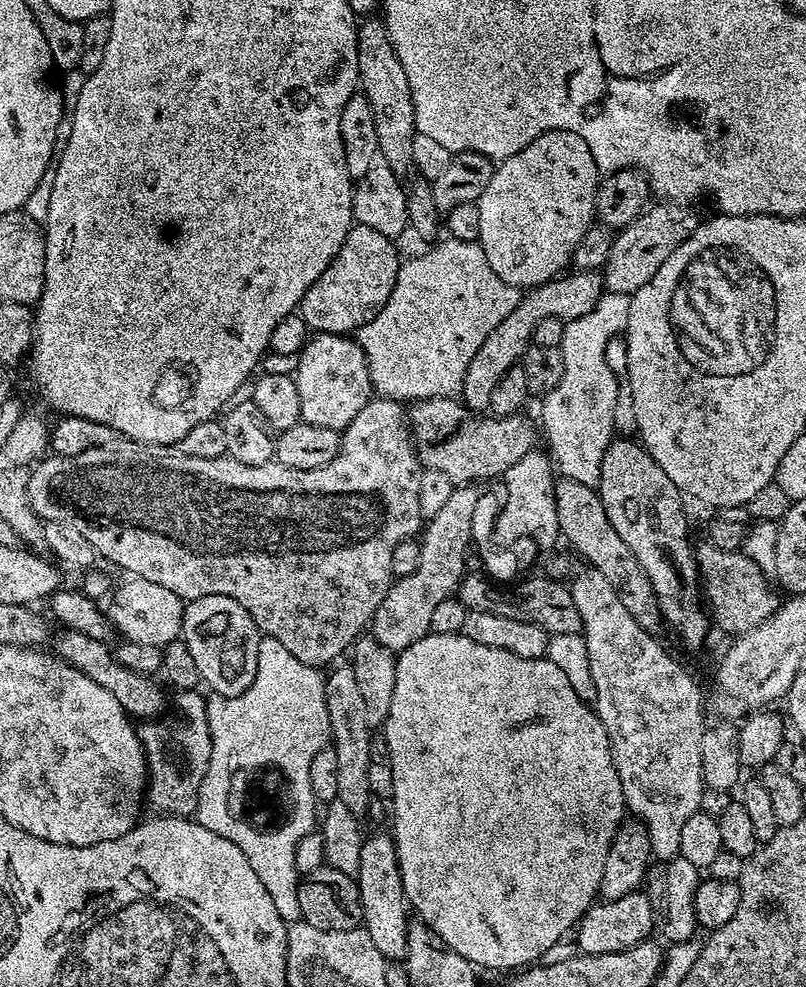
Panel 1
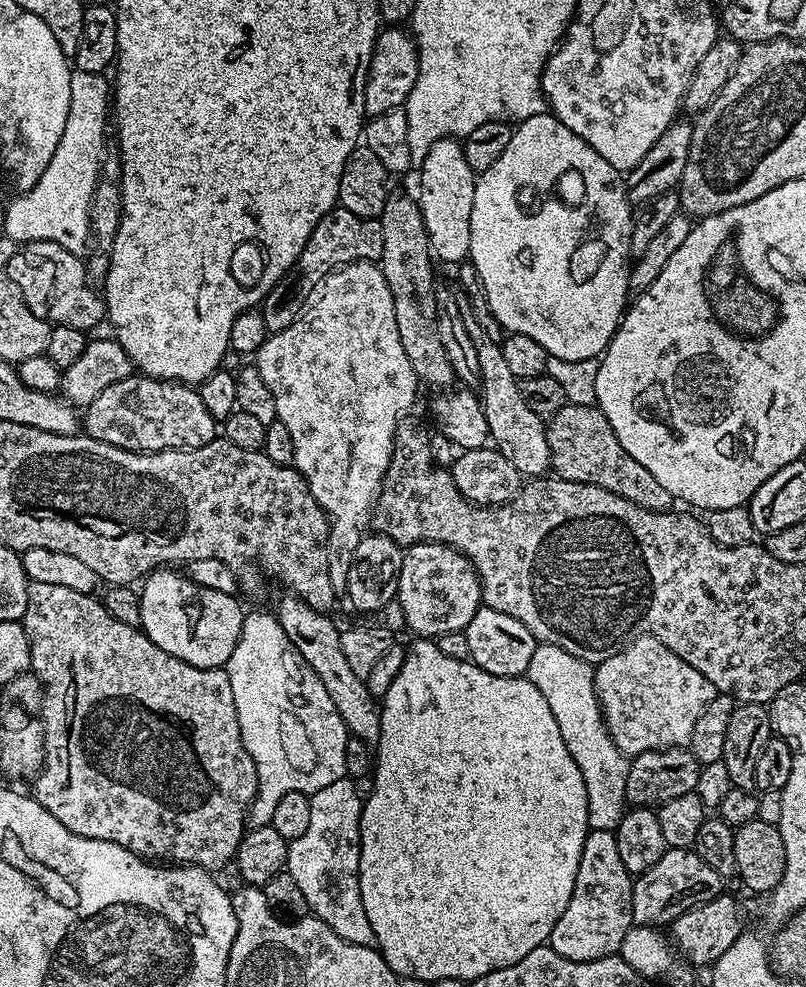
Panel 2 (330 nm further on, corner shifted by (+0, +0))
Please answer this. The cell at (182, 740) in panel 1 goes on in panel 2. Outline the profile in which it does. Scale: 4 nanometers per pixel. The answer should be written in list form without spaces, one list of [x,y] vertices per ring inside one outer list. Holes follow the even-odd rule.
[[[36,578],[28,585],[28,605],[24,611],[23,626],[29,640],[29,658],[31,660],[31,671],[35,672],[36,677],[42,682],[44,687],[44,701],[38,713],[39,719],[44,725],[44,766],[40,769],[35,777],[36,789],[34,795],[36,801],[43,808],[50,810],[50,814],[54,814],[54,818],[58,818],[58,822],[62,822],[62,826],[66,826],[66,830],[70,830],[74,834],[78,834],[82,838],[98,838],[106,842],[114,842],[118,846],[126,846],[126,850],[130,850],[136,856],[143,856],[146,860],[153,862],[175,862],[180,866],[191,866],[194,868],[206,868],[209,870],[217,870],[216,868],[224,868],[233,863],[236,851],[240,845],[246,831],[246,821],[248,818],[248,810],[252,806],[252,800],[256,796],[256,787],[258,786],[258,774],[256,773],[256,764],[250,758],[250,754],[246,750],[246,746],[240,737],[240,727],[238,726],[238,714],[234,710],[234,690],[230,690],[230,678],[224,668],[195,668],[186,662],[182,662],[178,658],[174,658],[170,654],[166,654],[166,650],[162,650],[158,646],[154,646],[154,642],[150,642],[150,638],[145,636],[140,628],[131,628],[126,626],[126,622],[118,622],[118,618],[114,618],[104,608],[103,603],[95,595],[79,593],[76,590],[70,590],[69,587],[58,586],[52,581]]]

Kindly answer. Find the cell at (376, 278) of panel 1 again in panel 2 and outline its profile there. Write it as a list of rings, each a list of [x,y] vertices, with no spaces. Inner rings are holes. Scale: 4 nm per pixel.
[[[334,207],[327,212],[314,226],[302,254],[294,262],[294,266],[288,271],[284,279],[268,293],[259,305],[258,311],[266,322],[266,330],[269,334],[286,330],[296,317],[304,310],[308,303],[310,290],[327,272],[335,272],[337,268],[343,268],[345,264],[354,264],[357,260],[379,261],[383,254],[383,234],[379,219],[358,218],[358,214],[350,214],[350,210],[342,207]]]

